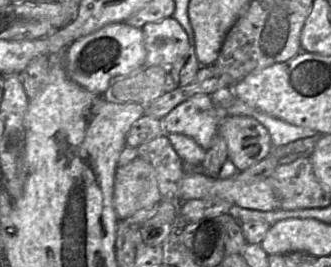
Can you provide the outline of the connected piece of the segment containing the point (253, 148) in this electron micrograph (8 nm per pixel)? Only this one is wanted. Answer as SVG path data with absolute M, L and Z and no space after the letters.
M250 116L224 117L219 124L219 134L226 142L228 159L239 172L270 155L274 148L268 130Z

